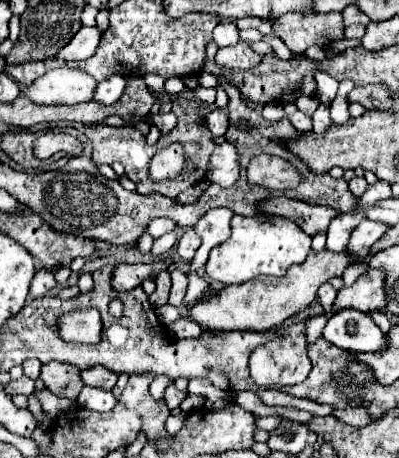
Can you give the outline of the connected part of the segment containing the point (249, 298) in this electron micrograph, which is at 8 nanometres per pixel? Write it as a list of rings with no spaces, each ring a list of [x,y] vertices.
[[[332,251],[310,253],[310,257],[302,265],[292,265],[286,277],[256,277],[254,281],[246,281],[242,285],[230,285],[216,291],[210,299],[198,301],[192,309],[188,319],[198,323],[202,329],[210,331],[268,331],[276,329],[286,321],[290,315],[298,313],[306,305],[316,299],[318,287],[328,281],[330,277],[342,277],[344,269],[352,263],[352,257]]]

